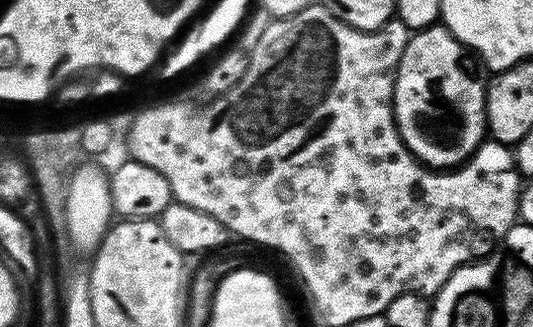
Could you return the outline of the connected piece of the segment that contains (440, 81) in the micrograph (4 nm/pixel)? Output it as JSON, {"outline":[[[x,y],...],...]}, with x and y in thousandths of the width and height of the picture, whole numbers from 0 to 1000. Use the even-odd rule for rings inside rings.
{"outline":[[[826,67],[812,73],[809,86],[775,95],[767,107],[762,153],[754,153],[750,199],[743,205],[735,291],[735,346],[743,361],[743,394],[750,401],[750,416],[773,474],[812,520],[861,517],[871,492],[880,489],[901,456],[901,443],[917,413],[912,245],[901,235],[891,193],[895,196],[895,187],[882,168],[880,150]]]}

